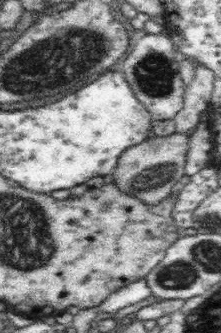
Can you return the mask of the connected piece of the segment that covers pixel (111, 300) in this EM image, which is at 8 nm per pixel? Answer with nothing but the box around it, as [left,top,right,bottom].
[92,277,154,315]

